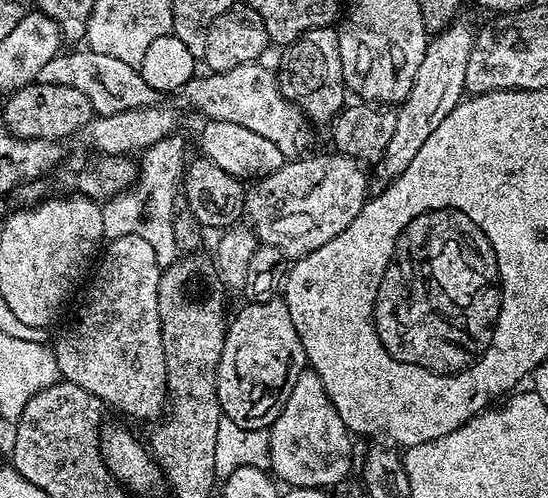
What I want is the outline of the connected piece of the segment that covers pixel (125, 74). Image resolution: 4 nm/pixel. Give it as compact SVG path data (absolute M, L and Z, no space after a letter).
M82 49L82 51L62 50L43 69L39 69L37 82L43 85L67 85L67 89L79 89L83 97L93 106L94 116L127 113L127 109L143 109L155 107L162 102L162 92L151 89L143 81L140 70L115 57L107 57L98 51Z

